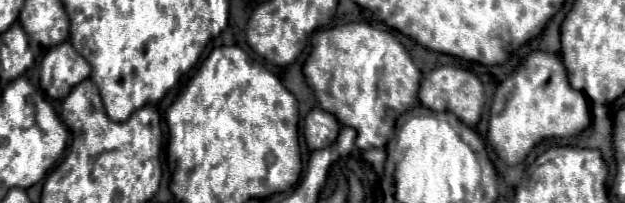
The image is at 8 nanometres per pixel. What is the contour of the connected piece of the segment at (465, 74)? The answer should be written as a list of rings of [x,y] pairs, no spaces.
[[[450,65],[438,67],[428,77],[424,77],[418,97],[424,107],[432,111],[452,111],[458,119],[462,119],[470,127],[474,127],[480,121],[480,113],[484,107],[484,89],[480,79],[471,71],[450,67]]]

